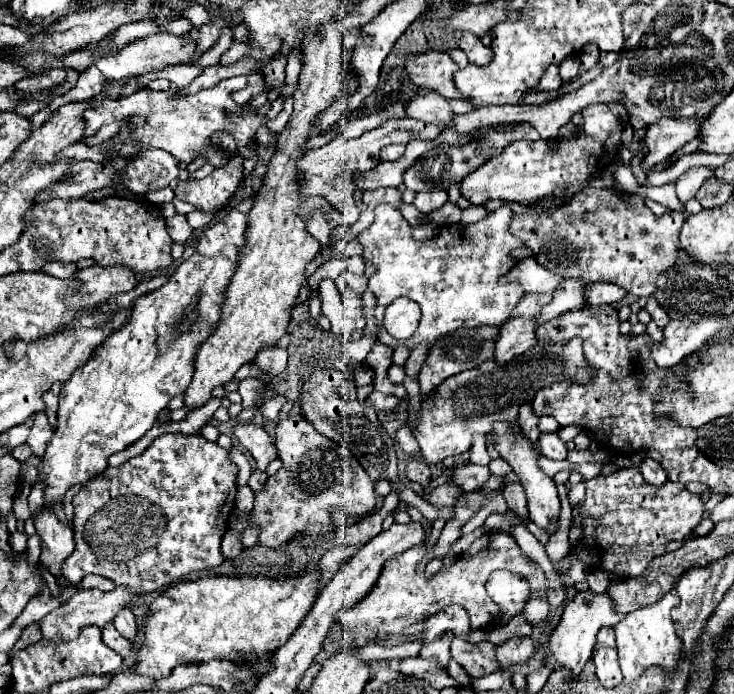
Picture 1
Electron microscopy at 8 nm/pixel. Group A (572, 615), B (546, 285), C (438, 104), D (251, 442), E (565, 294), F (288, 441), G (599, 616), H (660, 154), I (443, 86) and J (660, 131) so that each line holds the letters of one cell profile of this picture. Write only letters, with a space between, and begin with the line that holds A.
A G
B
C
D
E
F
H J
I

